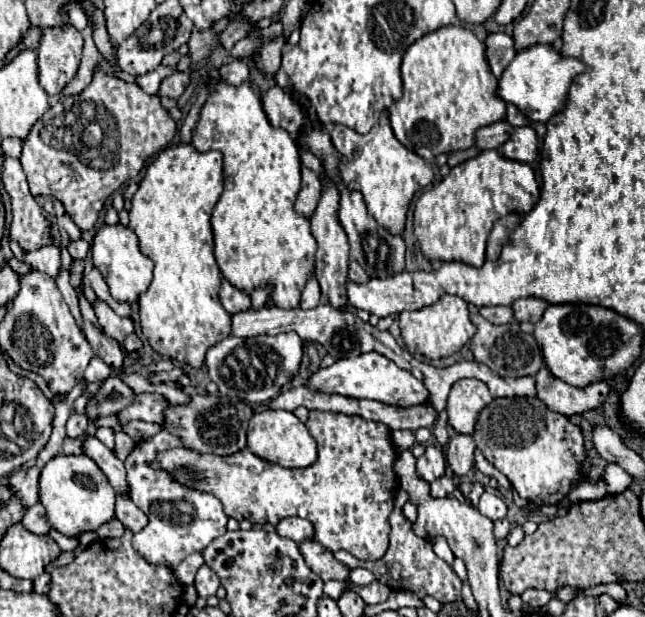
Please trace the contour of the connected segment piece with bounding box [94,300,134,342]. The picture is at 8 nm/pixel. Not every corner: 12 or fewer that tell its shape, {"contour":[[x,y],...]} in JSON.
{"contour":[[98,300],[94,312],[104,334],[124,342],[134,332],[130,318],[120,318]]}

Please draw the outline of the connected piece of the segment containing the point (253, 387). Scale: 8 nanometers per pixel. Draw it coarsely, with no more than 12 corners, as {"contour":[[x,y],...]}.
{"contour":[[228,336],[206,352],[220,394],[264,404],[298,372],[302,338]]}

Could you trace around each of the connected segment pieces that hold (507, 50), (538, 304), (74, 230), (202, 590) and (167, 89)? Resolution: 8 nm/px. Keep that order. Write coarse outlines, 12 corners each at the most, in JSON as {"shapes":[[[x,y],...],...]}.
{"shapes":[[[488,34],[486,56],[492,74],[500,78],[516,56],[514,38]],[[520,298],[512,304],[516,322],[536,324],[546,302]],[[68,214],[56,218],[56,226],[62,236],[80,240],[80,228]],[[204,566],[198,570],[194,588],[200,596],[216,594],[220,580]],[[186,72],[162,80],[158,94],[178,100],[190,82]]]}

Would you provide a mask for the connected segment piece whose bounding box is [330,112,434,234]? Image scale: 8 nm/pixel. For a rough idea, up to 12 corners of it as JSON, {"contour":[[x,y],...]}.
{"contour":[[388,112],[368,134],[334,124],[342,178],[392,234],[432,166],[398,142]]}

